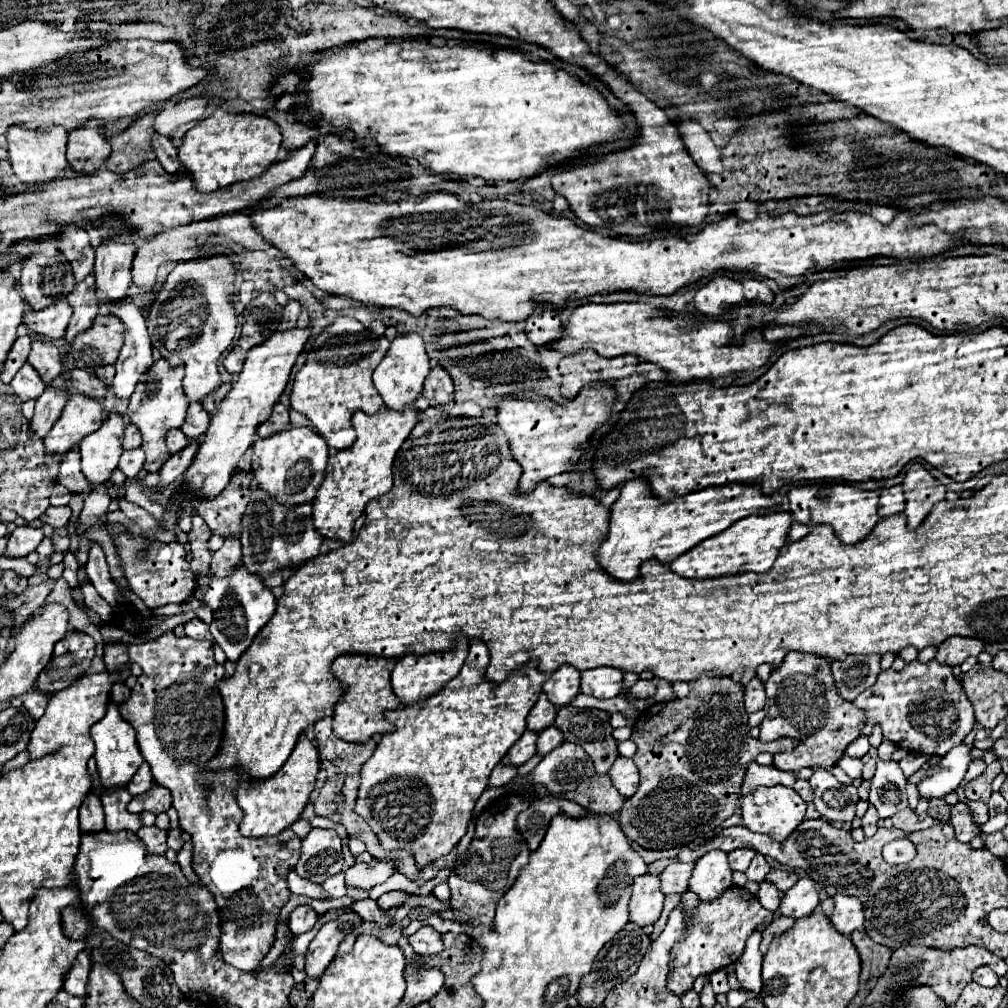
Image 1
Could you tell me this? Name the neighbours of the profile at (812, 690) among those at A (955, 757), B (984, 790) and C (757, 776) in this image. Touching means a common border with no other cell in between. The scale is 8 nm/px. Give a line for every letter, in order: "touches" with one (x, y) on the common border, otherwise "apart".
A: apart
B: apart
C: touches (782, 769)

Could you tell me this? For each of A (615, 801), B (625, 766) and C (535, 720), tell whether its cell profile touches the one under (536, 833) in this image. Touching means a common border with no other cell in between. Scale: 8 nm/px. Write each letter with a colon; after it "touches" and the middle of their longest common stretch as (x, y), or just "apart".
A: touches (574, 801)
B: apart
C: apart

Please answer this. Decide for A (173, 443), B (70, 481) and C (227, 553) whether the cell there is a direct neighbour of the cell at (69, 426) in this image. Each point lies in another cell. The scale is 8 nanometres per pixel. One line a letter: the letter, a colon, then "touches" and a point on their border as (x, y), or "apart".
A: apart
B: touches (69, 451)
C: apart

